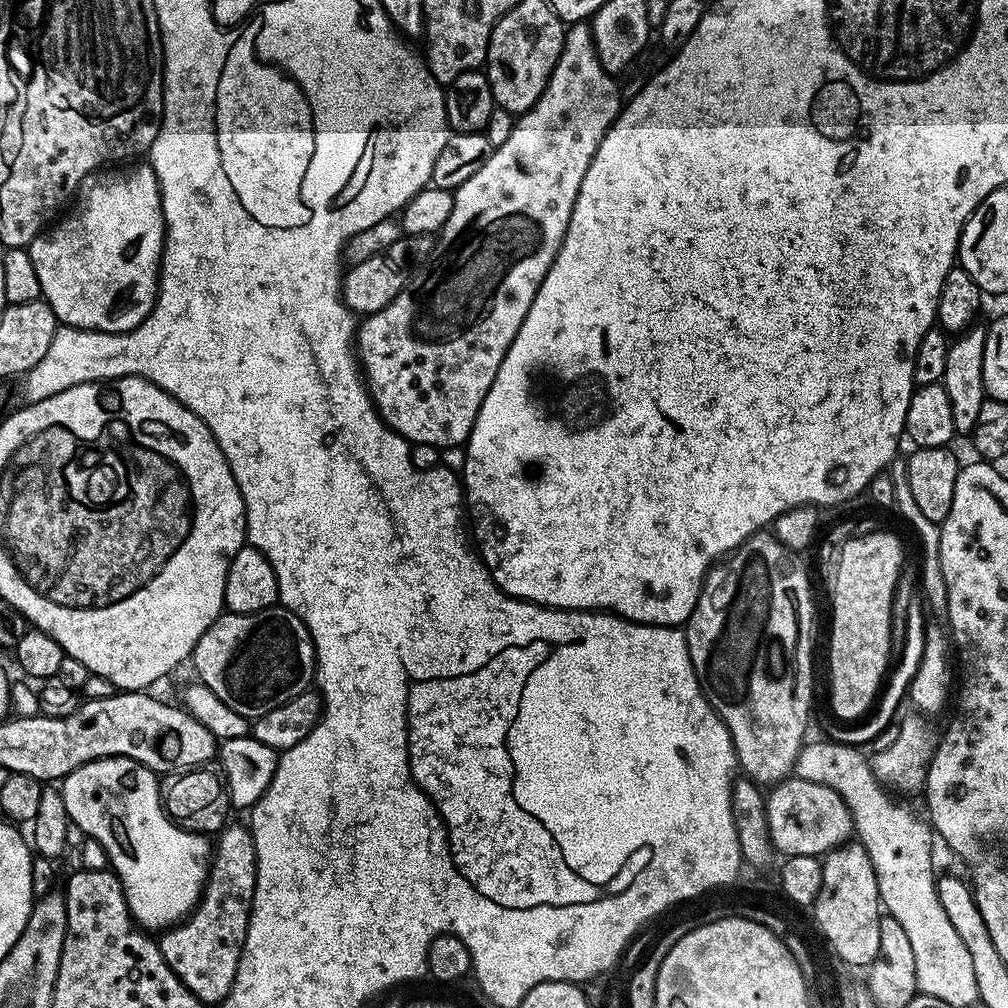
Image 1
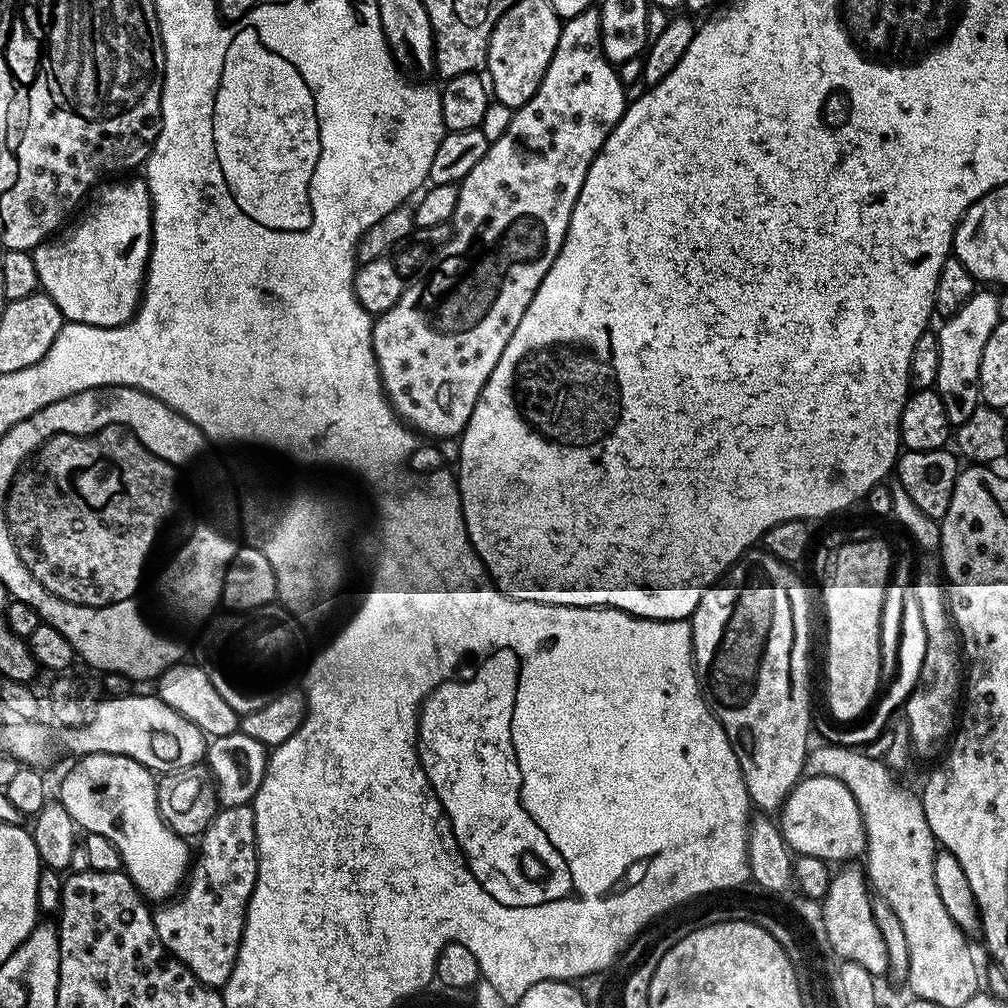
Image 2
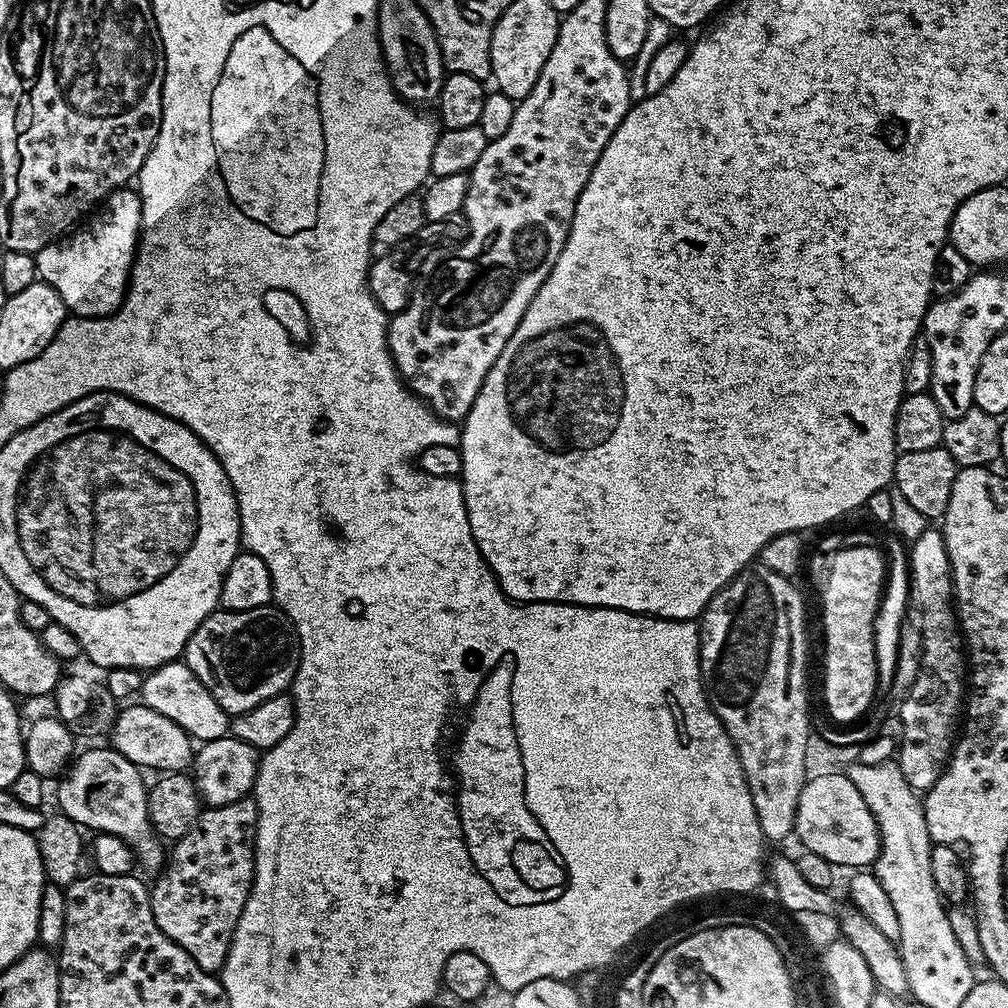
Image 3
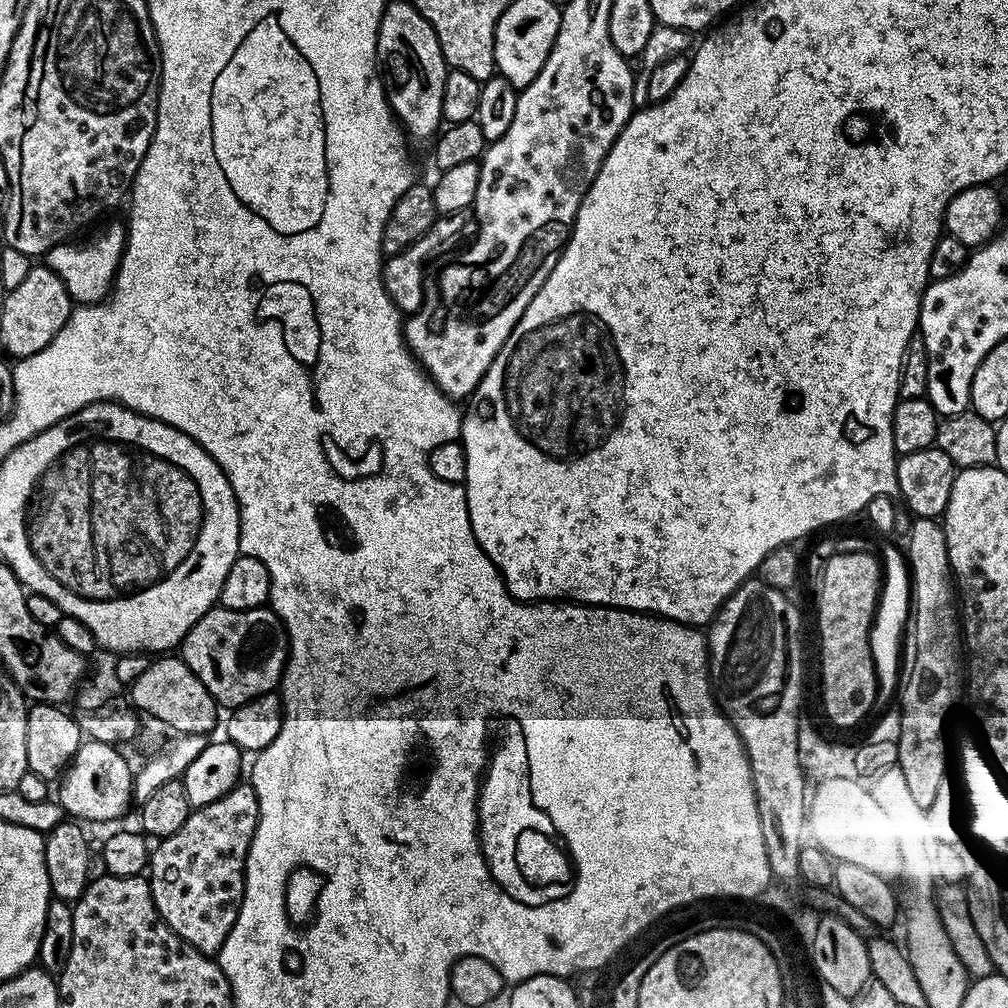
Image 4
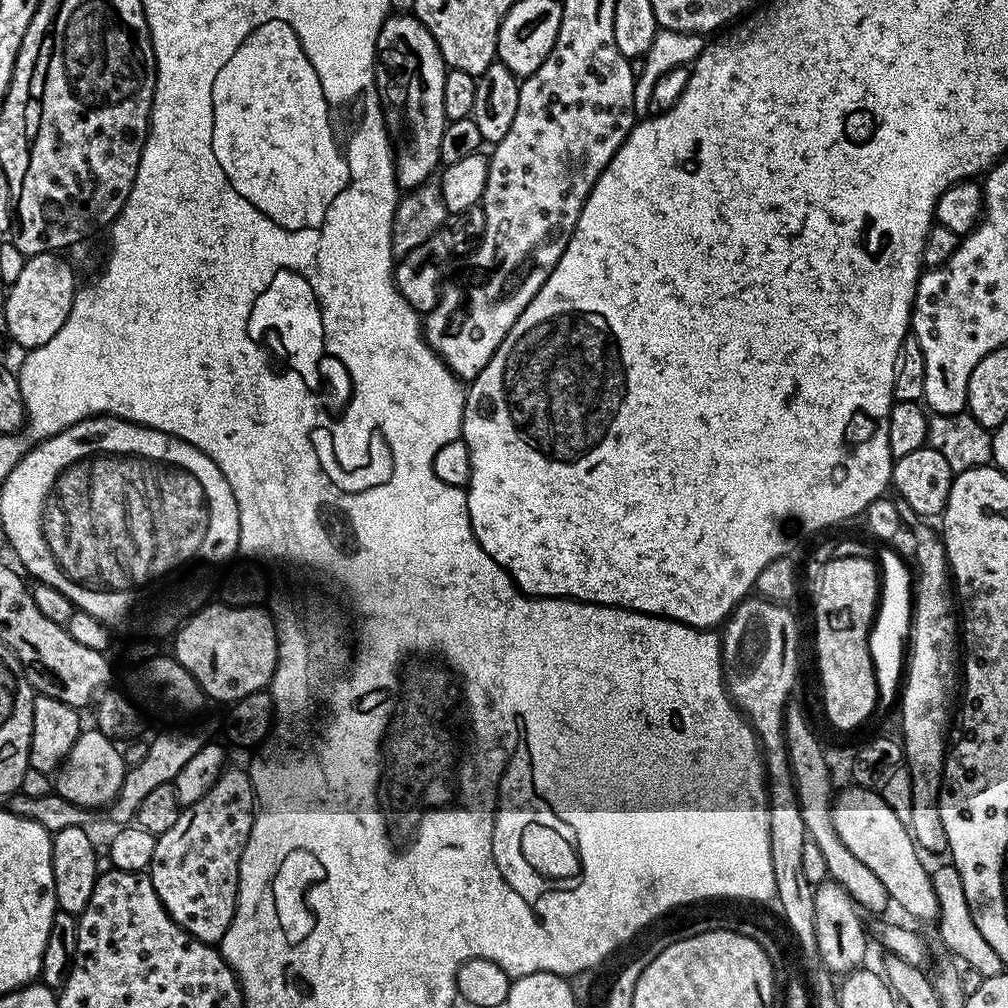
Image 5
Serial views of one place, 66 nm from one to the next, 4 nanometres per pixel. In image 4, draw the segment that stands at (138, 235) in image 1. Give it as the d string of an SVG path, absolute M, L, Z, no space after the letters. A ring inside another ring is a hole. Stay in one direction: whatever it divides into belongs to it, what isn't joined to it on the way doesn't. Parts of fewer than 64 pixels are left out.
M123 223L112 224L105 230L104 236L96 236L85 244L65 242L55 244L46 254L46 266L62 278L66 290L77 305L99 304L111 293L116 283L116 271L124 253L126 228Z

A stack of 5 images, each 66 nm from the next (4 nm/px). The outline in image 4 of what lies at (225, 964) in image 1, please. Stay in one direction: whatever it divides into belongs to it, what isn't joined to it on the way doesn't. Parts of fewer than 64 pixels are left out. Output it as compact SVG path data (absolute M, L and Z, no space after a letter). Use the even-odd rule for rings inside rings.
M251 782L236 784L222 798L189 811L182 830L165 836L150 856L150 883L160 917L190 946L219 953L240 913L244 867L260 821L260 803Z

